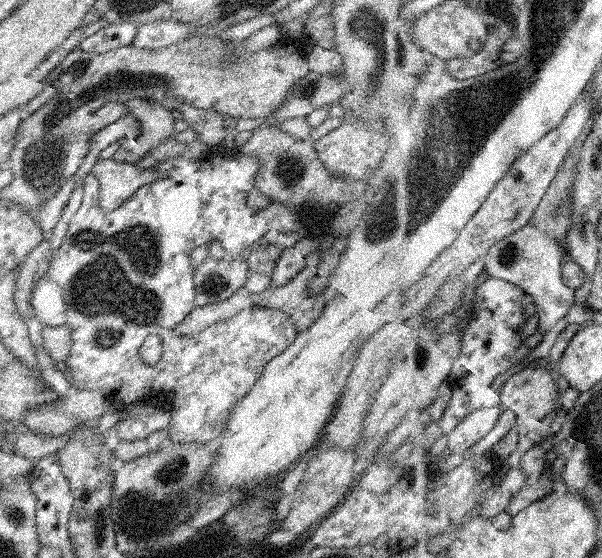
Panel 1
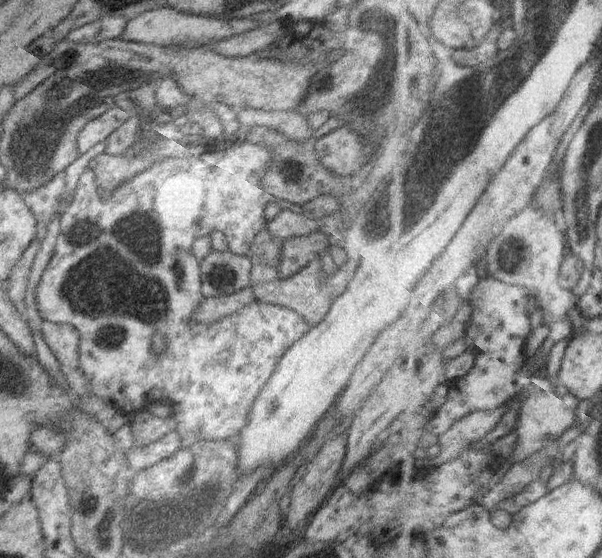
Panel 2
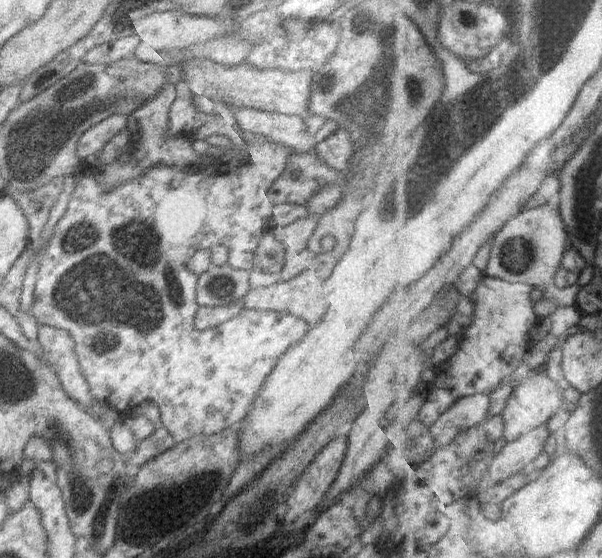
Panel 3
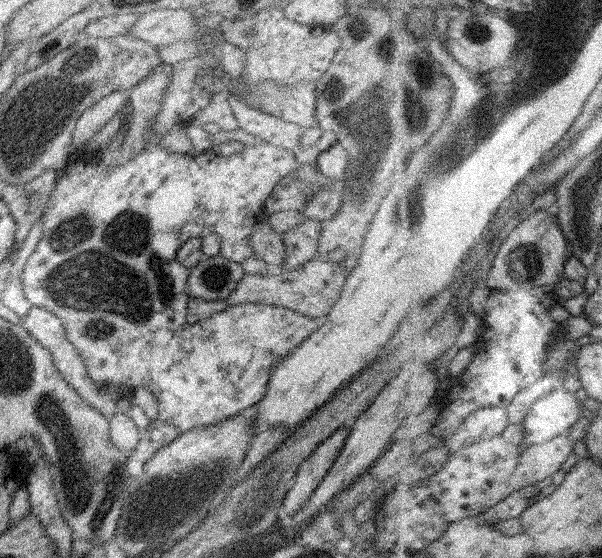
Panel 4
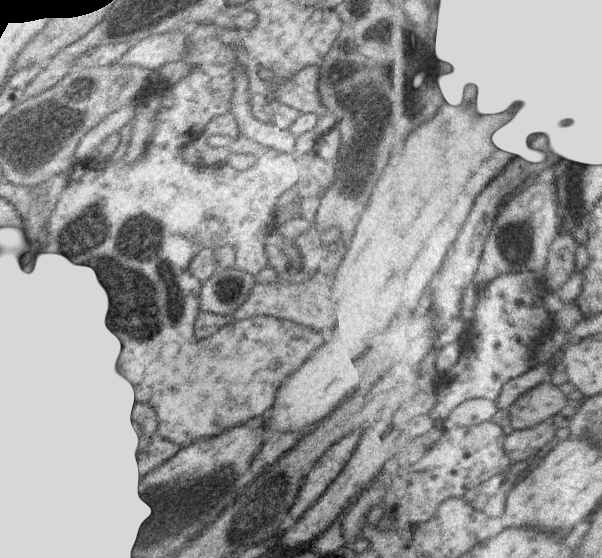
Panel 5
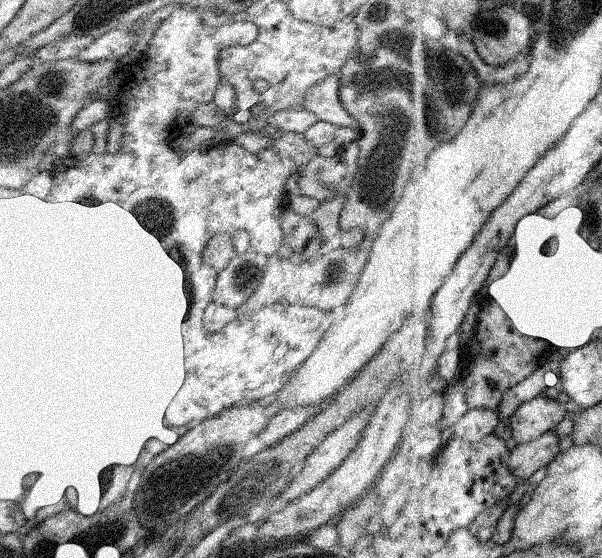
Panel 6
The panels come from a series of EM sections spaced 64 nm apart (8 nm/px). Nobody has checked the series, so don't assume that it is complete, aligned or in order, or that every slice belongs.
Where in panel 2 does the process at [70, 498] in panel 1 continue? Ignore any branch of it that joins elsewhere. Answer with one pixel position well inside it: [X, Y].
[50, 493]

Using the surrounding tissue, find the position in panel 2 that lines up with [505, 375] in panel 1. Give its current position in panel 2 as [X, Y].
[521, 393]

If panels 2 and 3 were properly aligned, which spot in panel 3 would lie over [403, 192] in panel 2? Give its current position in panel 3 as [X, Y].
[407, 188]

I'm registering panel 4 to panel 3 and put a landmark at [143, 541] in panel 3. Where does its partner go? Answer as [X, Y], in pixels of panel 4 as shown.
[146, 536]

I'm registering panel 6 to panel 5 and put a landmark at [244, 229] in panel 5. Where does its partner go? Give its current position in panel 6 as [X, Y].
[258, 209]

